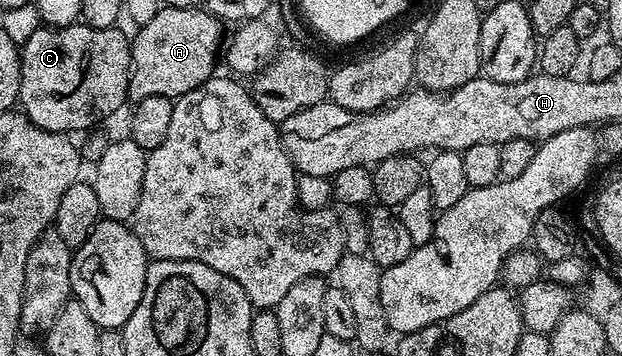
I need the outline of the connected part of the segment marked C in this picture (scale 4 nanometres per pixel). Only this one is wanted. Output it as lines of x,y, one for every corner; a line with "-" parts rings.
85,23
41,28
20,45
22,82
18,99
21,112
32,124
44,131
74,135
77,129
93,130
105,117
112,116
122,104
127,104
131,42
120,28
97,29

